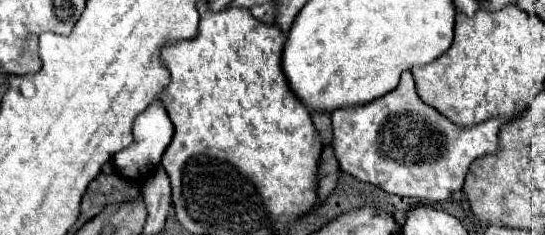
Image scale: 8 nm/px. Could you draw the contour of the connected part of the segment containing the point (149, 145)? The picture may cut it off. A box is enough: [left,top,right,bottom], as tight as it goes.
[113,100,173,180]

